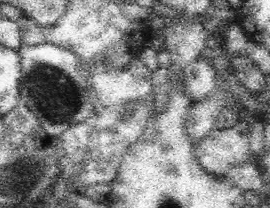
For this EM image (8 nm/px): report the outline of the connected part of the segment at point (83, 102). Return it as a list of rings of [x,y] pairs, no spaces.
[[[44,41],[32,46],[21,44],[17,53],[22,68],[19,80],[20,100],[37,116],[48,138],[59,138],[70,126],[93,117],[98,95],[90,85],[90,66],[73,50]]]

